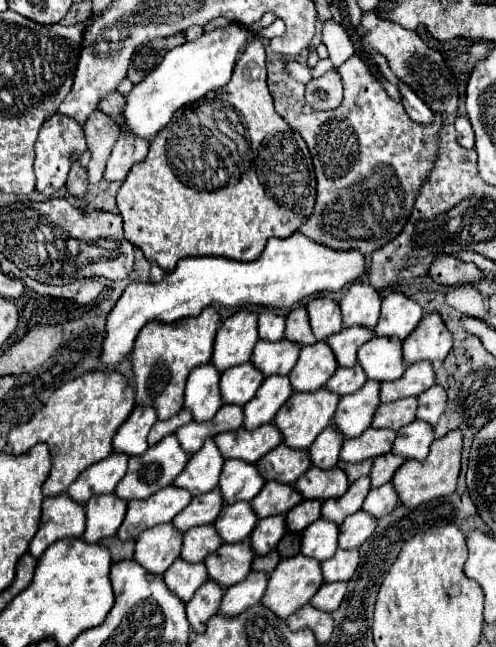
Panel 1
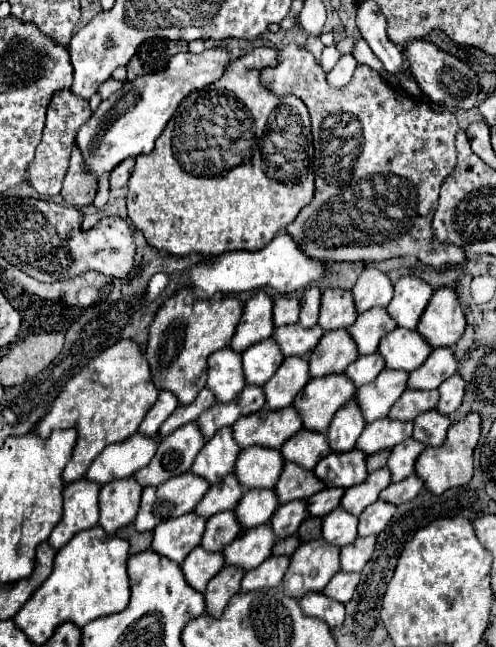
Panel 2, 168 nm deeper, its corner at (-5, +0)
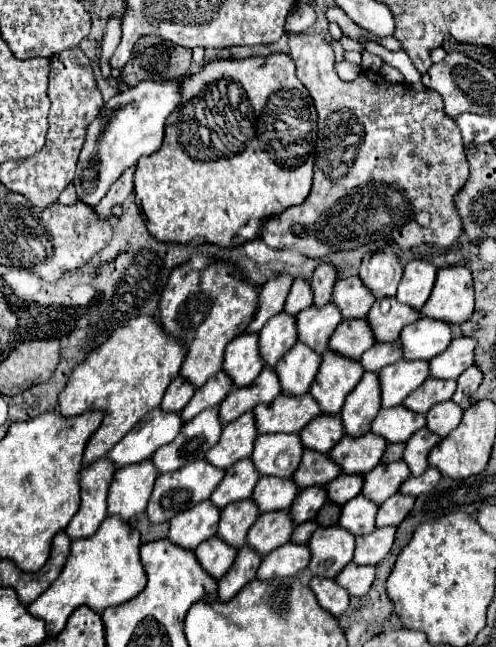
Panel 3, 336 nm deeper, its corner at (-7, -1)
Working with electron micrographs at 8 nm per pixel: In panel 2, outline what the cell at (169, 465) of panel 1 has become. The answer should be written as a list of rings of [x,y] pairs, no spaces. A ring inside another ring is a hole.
[[[196,422],[184,424],[170,436],[160,440],[158,450],[150,460],[150,464],[138,470],[134,478],[146,488],[146,486],[158,486],[172,476],[184,474],[190,470],[196,454],[204,444],[206,440],[202,438],[198,424]]]

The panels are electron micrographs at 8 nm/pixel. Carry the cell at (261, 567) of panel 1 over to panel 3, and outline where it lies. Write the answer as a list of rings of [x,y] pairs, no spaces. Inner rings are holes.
[[[314,521],[304,523],[304,525],[300,525],[300,527],[294,529],[290,541],[292,541],[292,543],[306,543],[314,531],[316,531],[316,523],[314,523]]]

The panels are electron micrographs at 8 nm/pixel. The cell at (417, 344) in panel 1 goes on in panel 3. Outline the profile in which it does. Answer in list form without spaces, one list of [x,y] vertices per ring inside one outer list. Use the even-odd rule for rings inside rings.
[[[444,267],[438,271],[434,291],[420,309],[422,317],[438,319],[448,325],[462,325],[474,311],[474,289],[468,267]]]

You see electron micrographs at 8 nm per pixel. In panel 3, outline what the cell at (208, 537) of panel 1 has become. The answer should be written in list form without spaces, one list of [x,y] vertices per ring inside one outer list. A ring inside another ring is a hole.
[[[246,499],[240,503],[230,503],[220,513],[216,537],[220,537],[228,545],[240,549],[244,545],[248,529],[258,519],[258,515],[260,513],[256,511],[256,505],[252,503],[252,499]]]

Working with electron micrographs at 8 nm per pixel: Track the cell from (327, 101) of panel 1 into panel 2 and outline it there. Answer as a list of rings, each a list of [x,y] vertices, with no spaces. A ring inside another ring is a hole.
[[[342,56],[340,62],[328,72],[328,84],[334,86],[334,88],[342,88],[350,82],[352,74],[354,74],[354,68],[356,68],[356,58],[354,56]]]

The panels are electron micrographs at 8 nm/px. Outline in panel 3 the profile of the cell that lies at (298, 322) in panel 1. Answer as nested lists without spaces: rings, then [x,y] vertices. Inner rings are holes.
[[[332,265],[316,267],[312,281],[310,281],[310,287],[314,293],[314,307],[324,307],[330,301],[334,283],[336,283],[336,271]]]

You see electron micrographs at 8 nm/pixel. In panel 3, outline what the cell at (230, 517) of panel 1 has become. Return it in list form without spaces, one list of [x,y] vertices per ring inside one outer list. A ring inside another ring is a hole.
[[[260,477],[254,487],[252,501],[256,503],[260,513],[270,511],[284,511],[292,505],[298,487],[290,479],[276,479],[276,477]]]

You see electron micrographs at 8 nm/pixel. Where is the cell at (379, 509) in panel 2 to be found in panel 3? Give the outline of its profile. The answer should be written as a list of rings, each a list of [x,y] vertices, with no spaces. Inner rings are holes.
[[[396,493],[394,497],[390,497],[388,501],[384,501],[378,507],[378,515],[376,515],[376,527],[396,527],[412,509],[414,505],[414,497],[410,495],[400,495]]]

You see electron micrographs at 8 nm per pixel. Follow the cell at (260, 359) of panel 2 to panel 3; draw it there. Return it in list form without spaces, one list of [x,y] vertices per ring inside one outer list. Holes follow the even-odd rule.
[[[284,311],[272,317],[258,333],[258,349],[264,367],[274,369],[296,341],[296,319],[292,315],[284,315]]]

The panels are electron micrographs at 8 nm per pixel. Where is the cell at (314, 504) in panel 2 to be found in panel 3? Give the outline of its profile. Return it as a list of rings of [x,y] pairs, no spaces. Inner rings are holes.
[[[338,475],[338,479],[328,483],[328,487],[326,487],[328,501],[342,507],[344,503],[348,503],[350,499],[354,499],[360,493],[360,487],[362,487],[362,477]]]

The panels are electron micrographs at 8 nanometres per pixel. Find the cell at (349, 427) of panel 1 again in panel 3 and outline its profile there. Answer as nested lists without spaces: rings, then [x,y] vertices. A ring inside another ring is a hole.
[[[404,359],[384,367],[380,371],[380,397],[382,407],[396,407],[402,405],[402,401],[418,389],[428,377],[428,363],[408,363]]]

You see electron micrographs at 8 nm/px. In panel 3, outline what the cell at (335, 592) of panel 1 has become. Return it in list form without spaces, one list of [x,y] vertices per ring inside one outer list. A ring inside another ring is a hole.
[[[350,563],[348,567],[344,567],[344,571],[340,571],[340,575],[334,579],[340,587],[344,587],[348,591],[348,595],[352,597],[364,597],[374,581],[374,567],[360,567]]]

